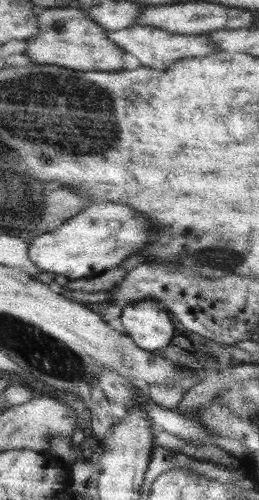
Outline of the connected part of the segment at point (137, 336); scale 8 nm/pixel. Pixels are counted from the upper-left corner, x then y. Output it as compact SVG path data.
M143 299L121 307L119 321L136 347L157 353L170 343L174 333L173 322L158 300Z

